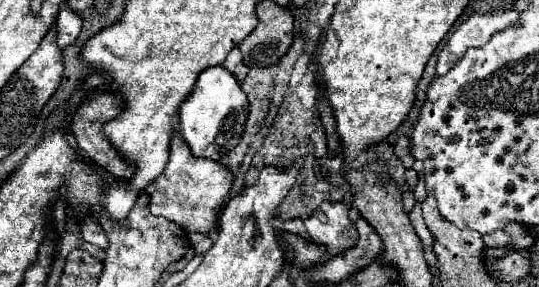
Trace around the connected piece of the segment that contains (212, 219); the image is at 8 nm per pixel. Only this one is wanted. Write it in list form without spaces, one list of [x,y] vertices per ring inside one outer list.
[[[174,135],[170,139],[170,159],[160,177],[156,177],[146,193],[150,195],[150,211],[154,215],[166,217],[182,225],[188,233],[200,233],[200,229],[212,229],[218,221],[222,201],[232,187],[234,177],[230,175],[226,165],[220,165],[210,159],[194,159],[188,145],[182,137]]]

